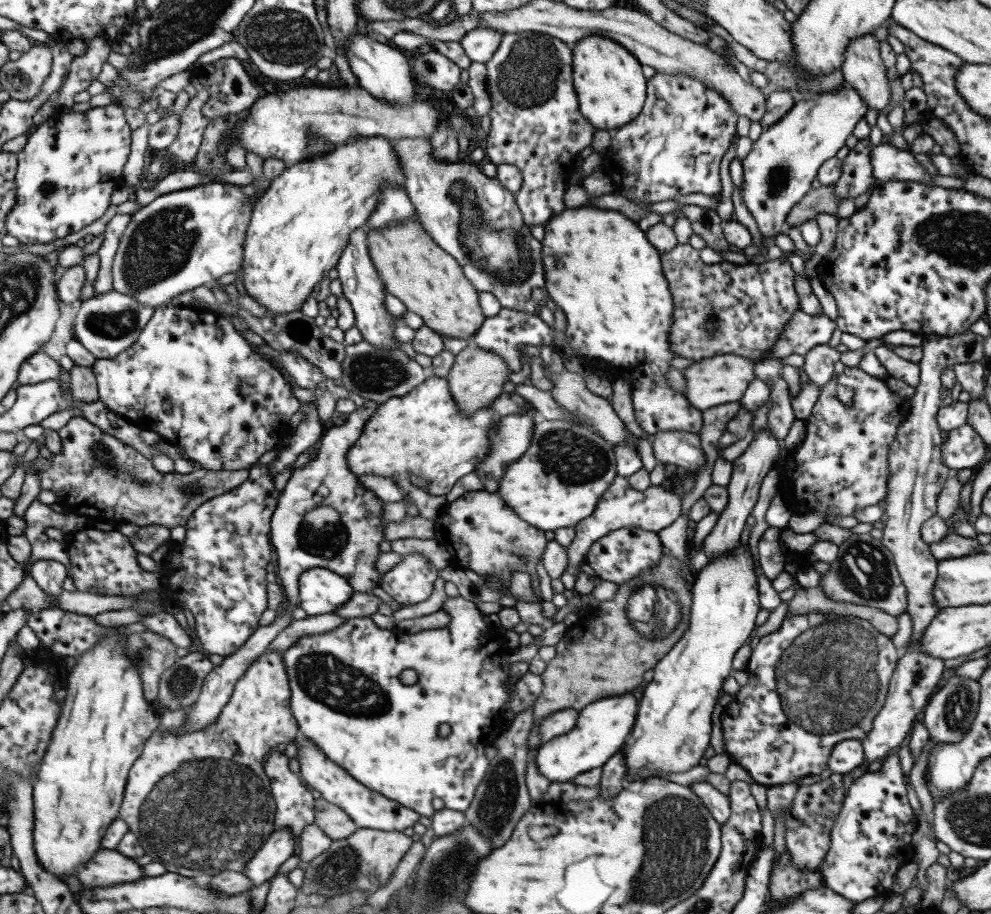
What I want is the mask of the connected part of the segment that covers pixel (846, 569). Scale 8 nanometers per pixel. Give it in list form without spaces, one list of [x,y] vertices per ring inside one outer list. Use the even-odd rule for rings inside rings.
[[[870,533],[850,535],[848,540],[838,546],[838,556],[831,563],[831,568],[833,575],[830,570],[826,575],[822,574],[818,585],[822,587],[826,597],[834,601],[848,601],[880,608],[896,617],[907,611],[906,585],[902,583],[896,569],[892,551],[882,543],[882,539],[876,539]]]

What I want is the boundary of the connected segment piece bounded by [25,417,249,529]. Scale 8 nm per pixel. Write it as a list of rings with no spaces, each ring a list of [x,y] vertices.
[[[74,417],[60,434],[62,452],[52,454],[49,459],[37,457],[25,466],[25,471],[38,469],[42,489],[52,490],[57,496],[57,502],[68,507],[70,514],[86,516],[92,522],[97,520],[120,523],[132,522],[140,526],[160,525],[166,528],[186,526],[192,513],[208,499],[220,496],[233,488],[240,486],[249,476],[249,469],[242,470],[215,470],[204,468],[194,470],[188,474],[159,472],[152,465],[152,459],[146,458],[142,452],[134,450],[132,446],[120,442],[110,433],[102,431],[92,425],[85,417]]]

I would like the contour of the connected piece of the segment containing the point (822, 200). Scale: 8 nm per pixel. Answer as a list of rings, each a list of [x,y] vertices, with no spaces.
[[[834,185],[810,189],[807,194],[796,204],[786,220],[786,226],[801,225],[817,215],[836,215],[841,198],[834,192]]]

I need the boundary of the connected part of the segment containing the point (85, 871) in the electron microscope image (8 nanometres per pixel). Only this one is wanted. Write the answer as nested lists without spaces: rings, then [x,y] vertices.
[[[116,849],[96,850],[96,856],[76,872],[76,876],[87,888],[116,886],[136,882],[145,878],[142,867],[133,858],[124,856]]]

